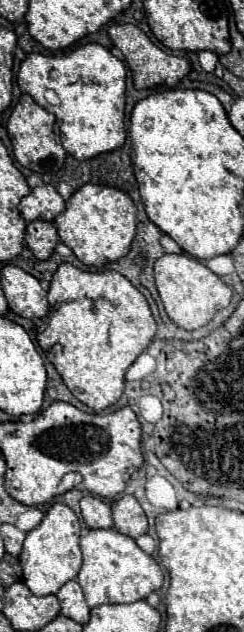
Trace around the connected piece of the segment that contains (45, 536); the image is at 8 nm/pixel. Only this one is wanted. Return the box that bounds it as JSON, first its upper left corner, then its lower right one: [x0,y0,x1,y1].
[20,502,82,596]

